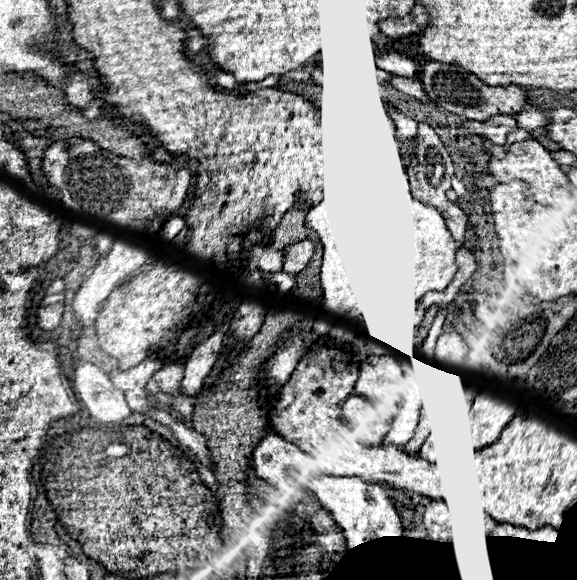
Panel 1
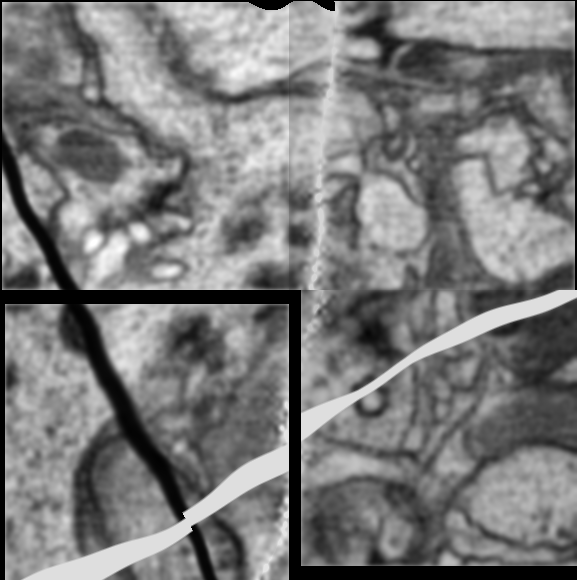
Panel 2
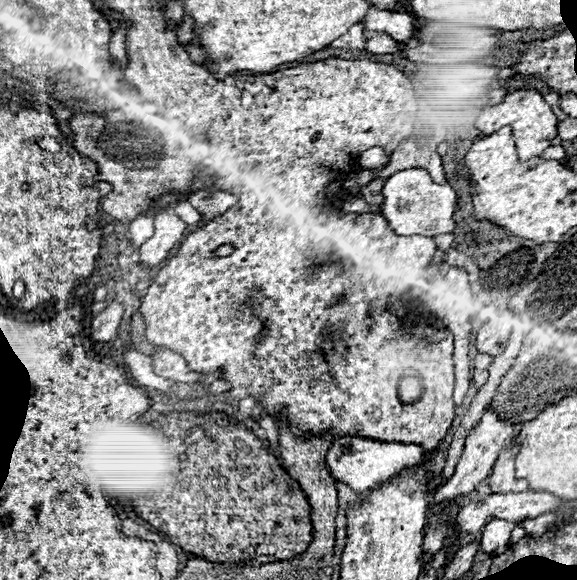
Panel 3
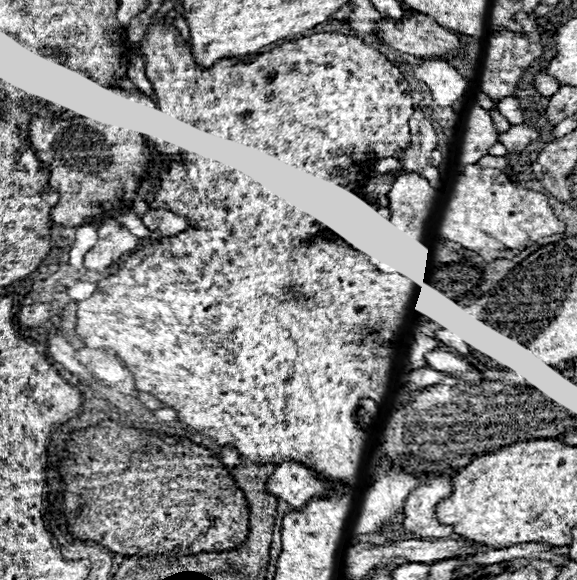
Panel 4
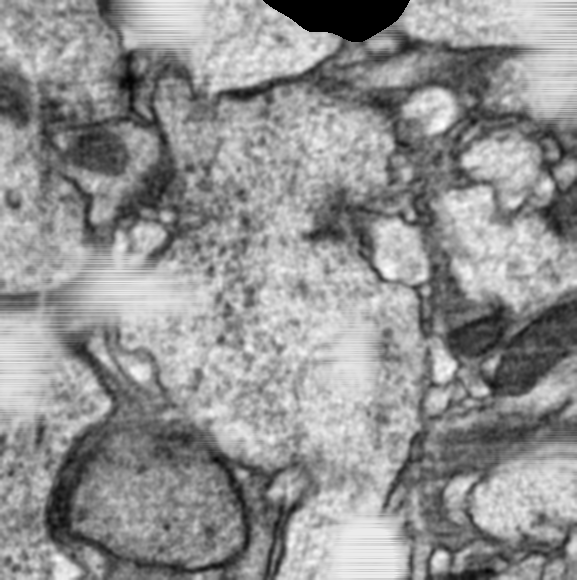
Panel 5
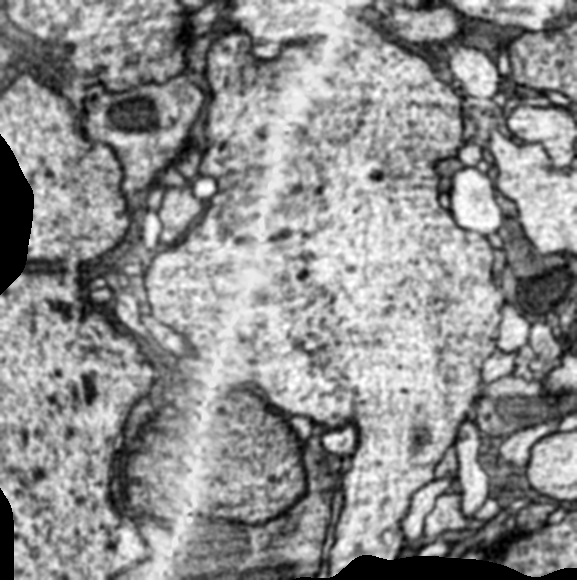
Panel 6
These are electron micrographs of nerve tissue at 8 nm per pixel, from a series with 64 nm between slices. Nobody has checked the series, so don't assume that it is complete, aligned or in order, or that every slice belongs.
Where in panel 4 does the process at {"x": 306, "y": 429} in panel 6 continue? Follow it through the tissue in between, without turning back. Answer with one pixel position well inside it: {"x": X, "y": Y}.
{"x": 232, "y": 460}

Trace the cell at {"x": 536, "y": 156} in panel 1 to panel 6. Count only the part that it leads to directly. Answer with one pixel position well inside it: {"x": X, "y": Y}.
{"x": 551, "y": 127}

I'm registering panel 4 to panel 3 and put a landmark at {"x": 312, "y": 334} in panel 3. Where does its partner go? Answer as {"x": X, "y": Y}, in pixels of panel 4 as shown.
{"x": 277, "y": 365}

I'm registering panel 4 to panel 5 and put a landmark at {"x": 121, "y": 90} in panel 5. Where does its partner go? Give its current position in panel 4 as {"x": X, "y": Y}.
{"x": 120, "y": 57}

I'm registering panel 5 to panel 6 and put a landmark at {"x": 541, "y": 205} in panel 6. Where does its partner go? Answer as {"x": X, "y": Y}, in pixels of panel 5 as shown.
{"x": 474, "y": 259}

